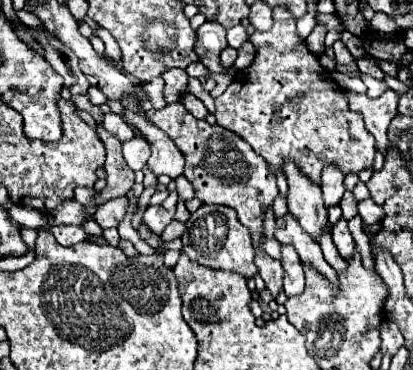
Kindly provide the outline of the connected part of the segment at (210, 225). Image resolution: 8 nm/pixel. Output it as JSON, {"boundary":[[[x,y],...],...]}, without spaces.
{"boundary":[[[202,205],[196,213],[192,213],[190,221],[186,223],[182,243],[184,243],[182,251],[192,261],[198,261],[200,265],[232,271],[242,277],[254,277],[258,273],[258,269],[254,265],[254,247],[252,247],[250,231],[248,231],[248,227],[244,227],[238,221],[236,211],[232,211],[230,207]]]}

